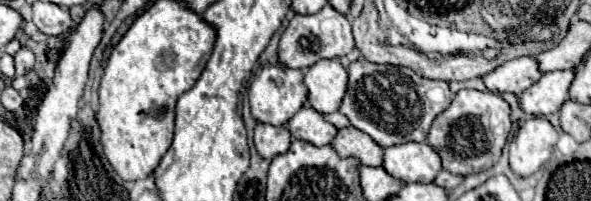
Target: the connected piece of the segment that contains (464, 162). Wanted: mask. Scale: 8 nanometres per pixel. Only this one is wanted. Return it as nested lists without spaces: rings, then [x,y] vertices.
[[[458,91],[450,107],[440,113],[428,133],[428,143],[440,153],[442,165],[450,173],[470,175],[490,169],[506,145],[510,135],[510,105],[500,95],[488,95],[490,91]]]

